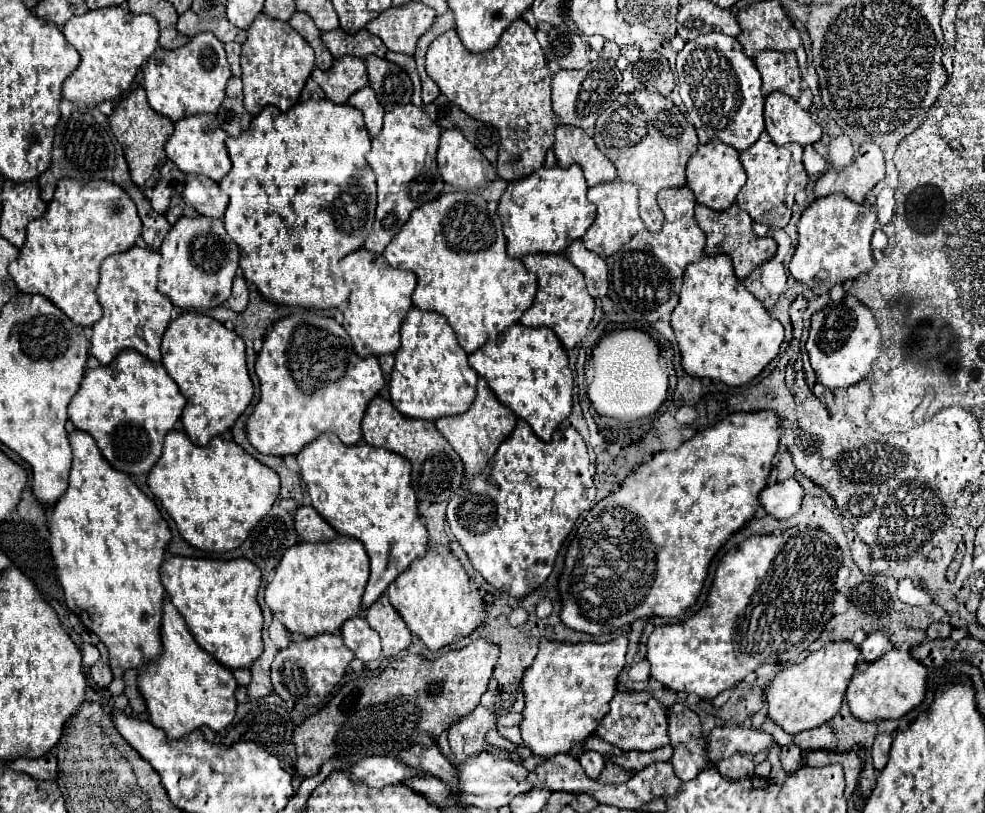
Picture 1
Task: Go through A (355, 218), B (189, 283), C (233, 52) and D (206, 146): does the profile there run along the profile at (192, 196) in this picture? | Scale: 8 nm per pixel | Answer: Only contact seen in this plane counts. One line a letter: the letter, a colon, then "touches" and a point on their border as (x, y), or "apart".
A: touches (227, 195)
B: touches (208, 217)
C: apart
D: touches (203, 174)

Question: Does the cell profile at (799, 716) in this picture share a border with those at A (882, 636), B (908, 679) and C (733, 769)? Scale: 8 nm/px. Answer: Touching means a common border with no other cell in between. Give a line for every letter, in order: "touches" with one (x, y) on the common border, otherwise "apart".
A: touches (860, 652)
B: touches (848, 684)
C: apart

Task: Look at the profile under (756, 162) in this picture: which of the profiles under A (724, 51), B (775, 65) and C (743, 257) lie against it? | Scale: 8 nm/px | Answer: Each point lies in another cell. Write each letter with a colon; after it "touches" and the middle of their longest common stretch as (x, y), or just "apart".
A: touches (753, 142)
B: apart
C: touches (745, 211)

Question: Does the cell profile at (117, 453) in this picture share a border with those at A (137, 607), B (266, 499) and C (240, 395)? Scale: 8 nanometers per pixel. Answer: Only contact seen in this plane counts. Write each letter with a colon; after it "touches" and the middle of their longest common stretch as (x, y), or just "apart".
A: touches (102, 453)
B: touches (161, 451)
C: touches (177, 387)

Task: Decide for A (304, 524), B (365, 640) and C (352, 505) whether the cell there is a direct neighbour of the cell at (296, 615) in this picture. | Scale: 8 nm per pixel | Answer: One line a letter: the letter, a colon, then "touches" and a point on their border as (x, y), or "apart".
A: touches (318, 541)
B: touches (348, 619)
C: touches (368, 560)

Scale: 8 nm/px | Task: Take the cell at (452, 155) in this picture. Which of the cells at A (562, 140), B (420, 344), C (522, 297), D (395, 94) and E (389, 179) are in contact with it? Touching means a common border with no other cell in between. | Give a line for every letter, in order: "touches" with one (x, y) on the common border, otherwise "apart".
A: apart
B: apart
C: touches (465, 190)
D: apart
E: touches (436, 159)

